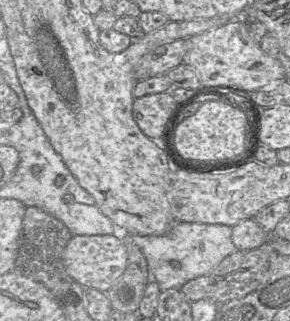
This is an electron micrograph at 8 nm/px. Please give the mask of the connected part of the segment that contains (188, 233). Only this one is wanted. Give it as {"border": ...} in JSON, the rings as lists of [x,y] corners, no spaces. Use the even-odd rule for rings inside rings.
{"border":[[[175,222],[171,230],[165,235],[130,235],[130,239],[143,252],[148,264],[148,270],[151,278],[152,280],[155,280],[160,286],[160,293],[163,290],[170,288],[180,290],[182,286],[188,281],[209,274],[220,264],[220,262],[225,257],[237,251],[235,245],[232,242],[232,227],[221,224]],[[172,260],[180,263],[179,269],[172,267]]]}

